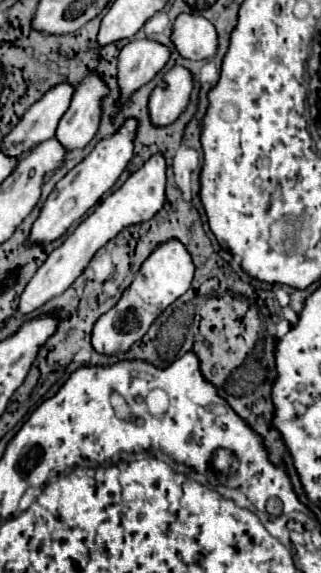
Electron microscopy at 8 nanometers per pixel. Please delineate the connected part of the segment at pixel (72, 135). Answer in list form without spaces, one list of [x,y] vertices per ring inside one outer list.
[[[88,73],[82,85],[76,87],[70,109],[58,123],[56,139],[68,149],[82,149],[96,135],[96,117],[102,117],[102,101],[108,97],[110,89],[98,73]]]

